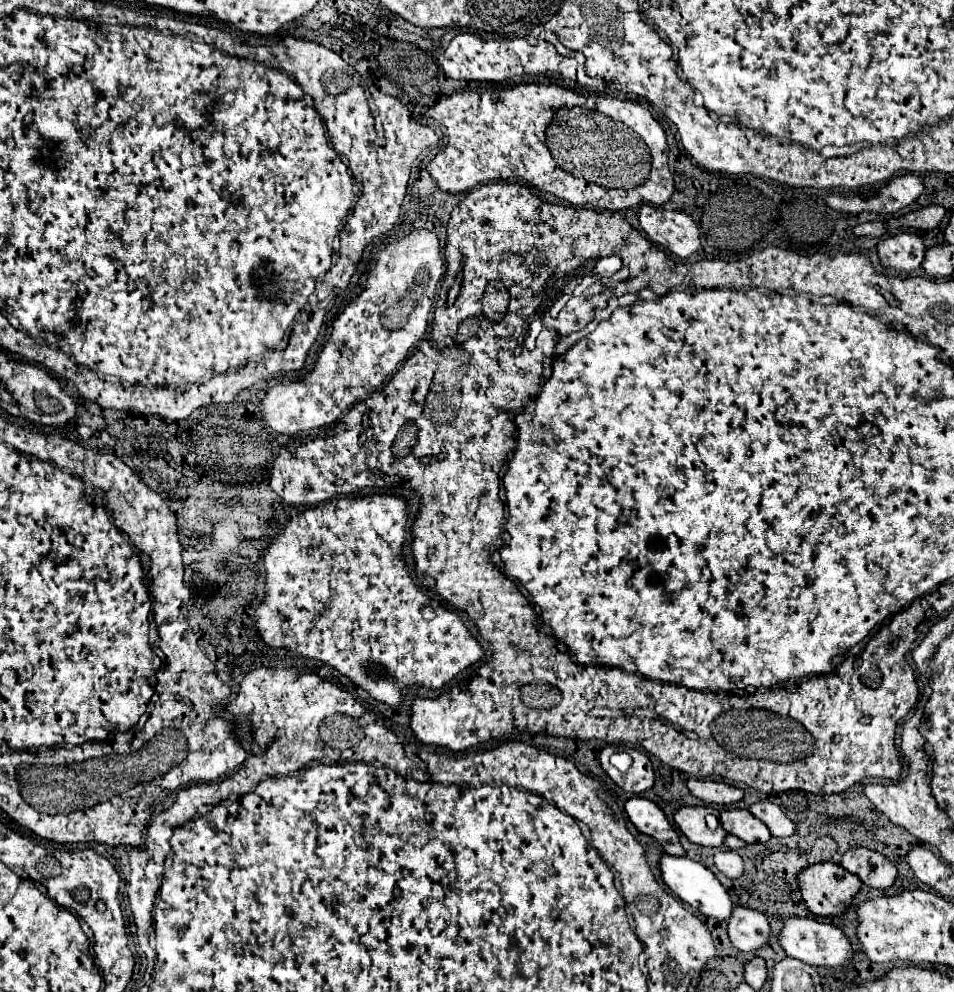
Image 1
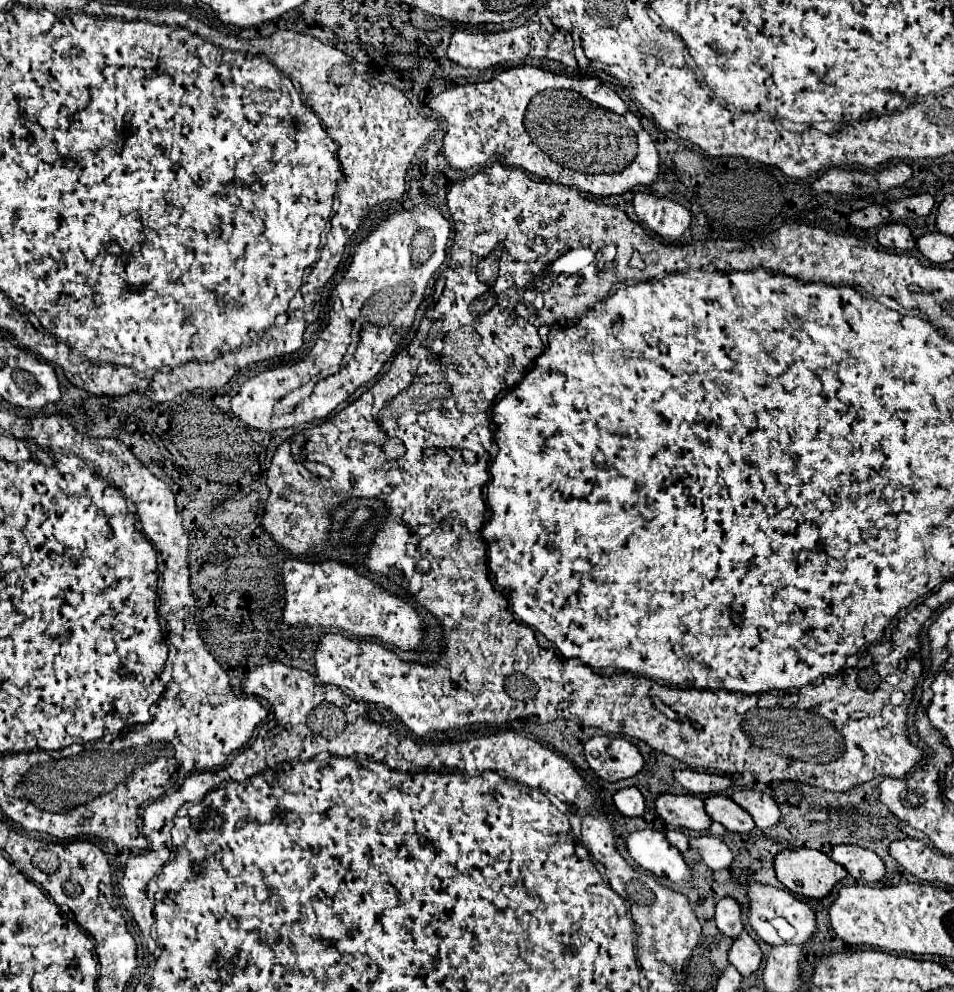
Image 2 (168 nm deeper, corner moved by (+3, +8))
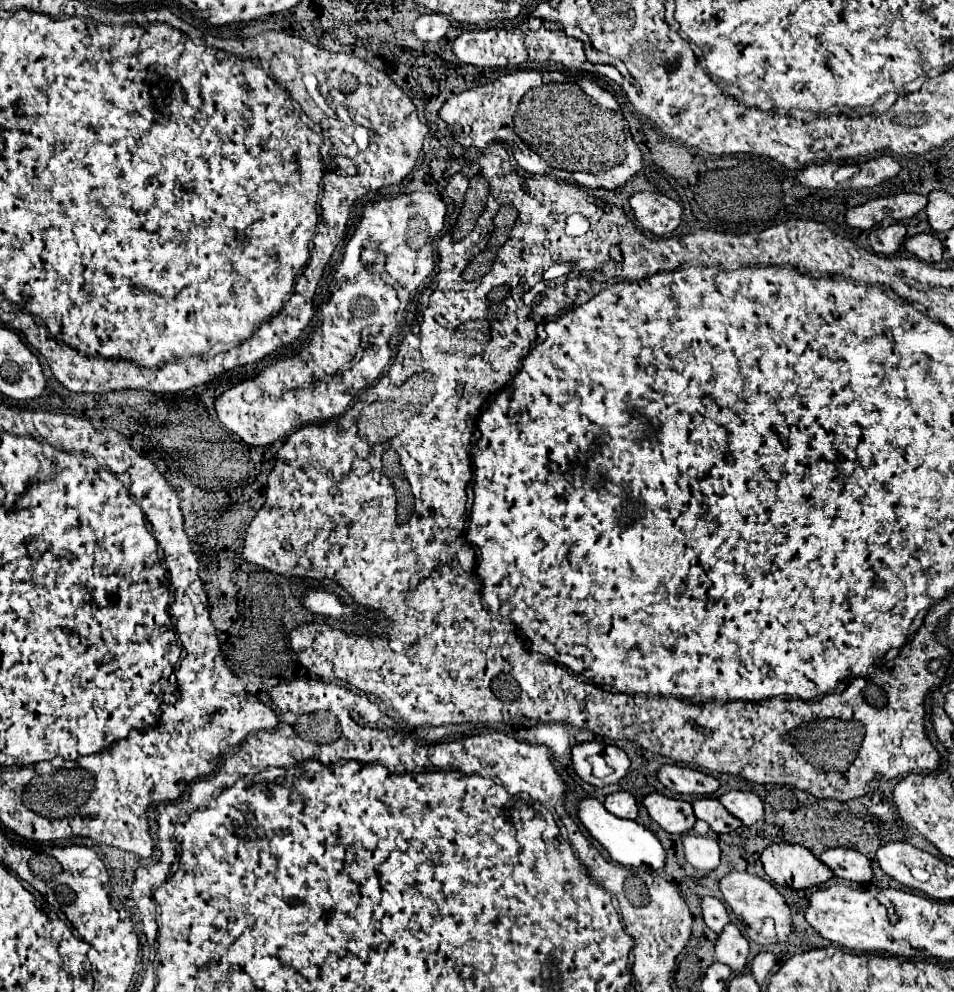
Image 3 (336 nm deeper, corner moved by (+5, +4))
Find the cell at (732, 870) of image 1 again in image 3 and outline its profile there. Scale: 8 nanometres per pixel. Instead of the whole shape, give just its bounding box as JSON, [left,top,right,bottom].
[684,835,720,871]

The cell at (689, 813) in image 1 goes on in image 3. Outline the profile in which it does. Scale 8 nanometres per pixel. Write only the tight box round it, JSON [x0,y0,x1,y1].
[644,793,696,833]

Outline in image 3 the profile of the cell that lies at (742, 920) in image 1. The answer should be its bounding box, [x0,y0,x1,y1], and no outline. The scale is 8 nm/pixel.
[702,897,730,933]

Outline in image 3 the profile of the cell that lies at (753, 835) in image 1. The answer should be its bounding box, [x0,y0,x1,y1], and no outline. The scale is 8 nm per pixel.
[692,797,742,835]

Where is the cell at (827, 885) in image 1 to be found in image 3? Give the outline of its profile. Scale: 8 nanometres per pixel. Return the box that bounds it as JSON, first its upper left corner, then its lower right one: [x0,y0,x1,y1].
[760,845,832,891]

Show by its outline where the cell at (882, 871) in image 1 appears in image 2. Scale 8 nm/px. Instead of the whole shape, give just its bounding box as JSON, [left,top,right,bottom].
[830,845,884,881]

